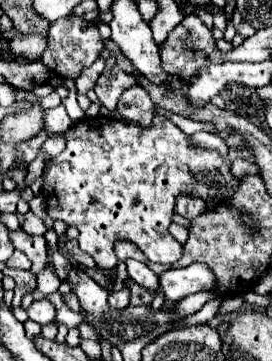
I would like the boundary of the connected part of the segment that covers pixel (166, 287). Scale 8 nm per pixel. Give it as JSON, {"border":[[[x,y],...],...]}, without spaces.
{"border":[[[192,263],[188,267],[170,269],[160,275],[160,291],[168,301],[180,301],[198,291],[210,291],[216,287],[216,275],[204,263]]]}

